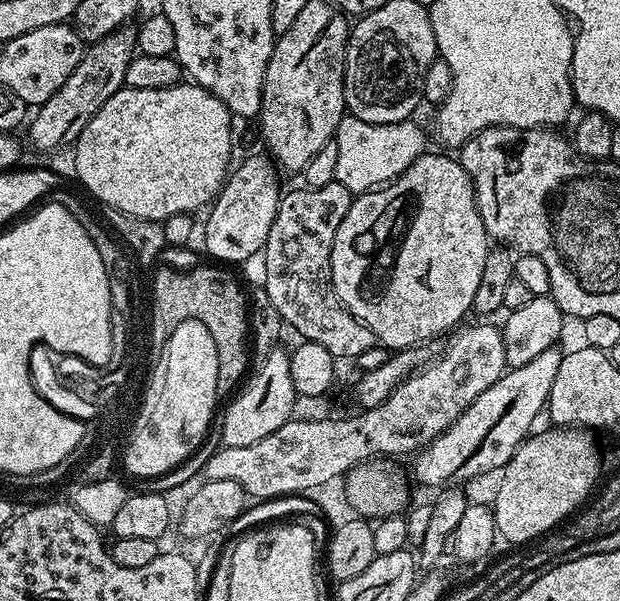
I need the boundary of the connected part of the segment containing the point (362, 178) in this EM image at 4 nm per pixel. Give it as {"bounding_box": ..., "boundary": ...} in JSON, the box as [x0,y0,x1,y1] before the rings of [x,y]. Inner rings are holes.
{"bounding_box":[335,115,427,195],"boundary":[[[347,115],[338,124],[335,141],[339,152],[335,180],[348,187],[354,195],[361,195],[392,181],[421,157],[427,148],[421,127],[412,119],[390,124],[370,124]]]}

